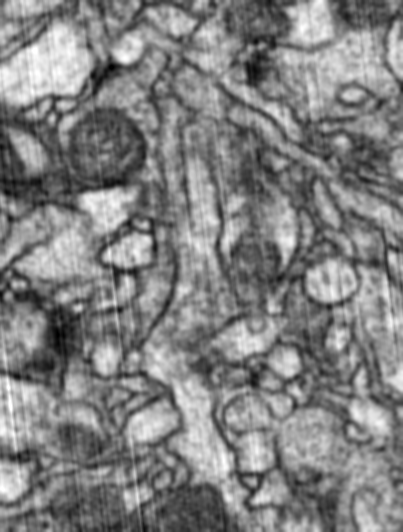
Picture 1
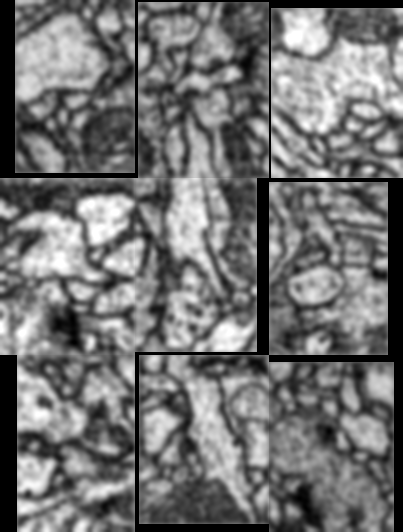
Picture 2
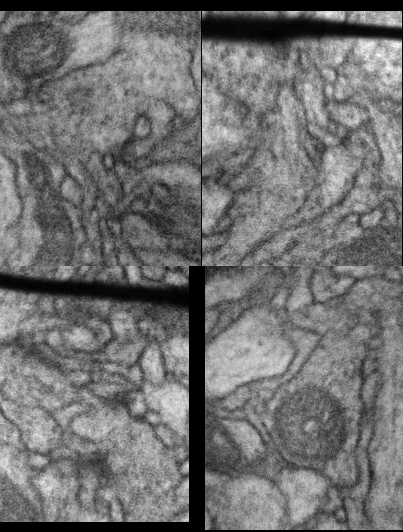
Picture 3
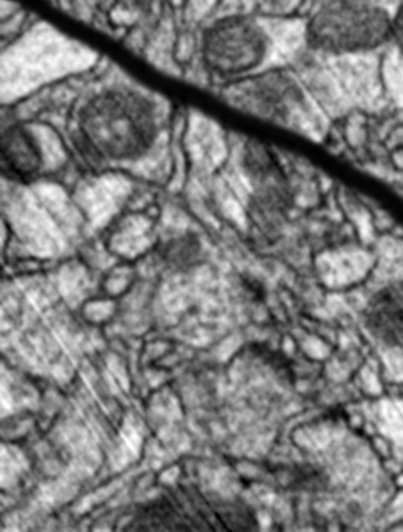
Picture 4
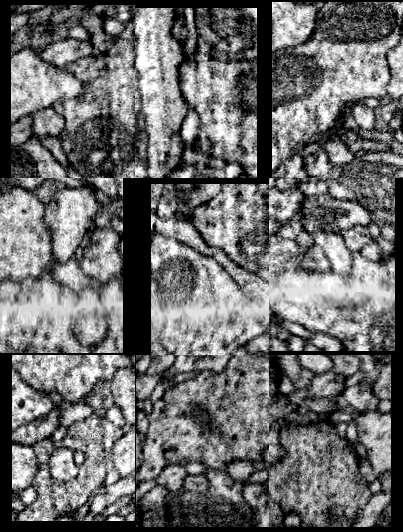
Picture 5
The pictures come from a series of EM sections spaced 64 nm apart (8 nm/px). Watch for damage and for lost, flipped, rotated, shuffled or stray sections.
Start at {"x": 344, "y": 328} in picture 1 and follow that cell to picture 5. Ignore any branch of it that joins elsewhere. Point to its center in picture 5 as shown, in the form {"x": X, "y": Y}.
{"x": 346, "y": 364}

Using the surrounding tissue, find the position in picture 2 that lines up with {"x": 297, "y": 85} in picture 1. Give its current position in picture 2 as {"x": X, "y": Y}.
{"x": 297, "y": 93}

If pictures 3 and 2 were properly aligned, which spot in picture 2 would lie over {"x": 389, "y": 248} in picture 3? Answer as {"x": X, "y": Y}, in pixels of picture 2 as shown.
{"x": 195, "y": 509}

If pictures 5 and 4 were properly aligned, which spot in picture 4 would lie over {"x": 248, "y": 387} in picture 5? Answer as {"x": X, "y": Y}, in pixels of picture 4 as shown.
{"x": 249, "y": 389}

